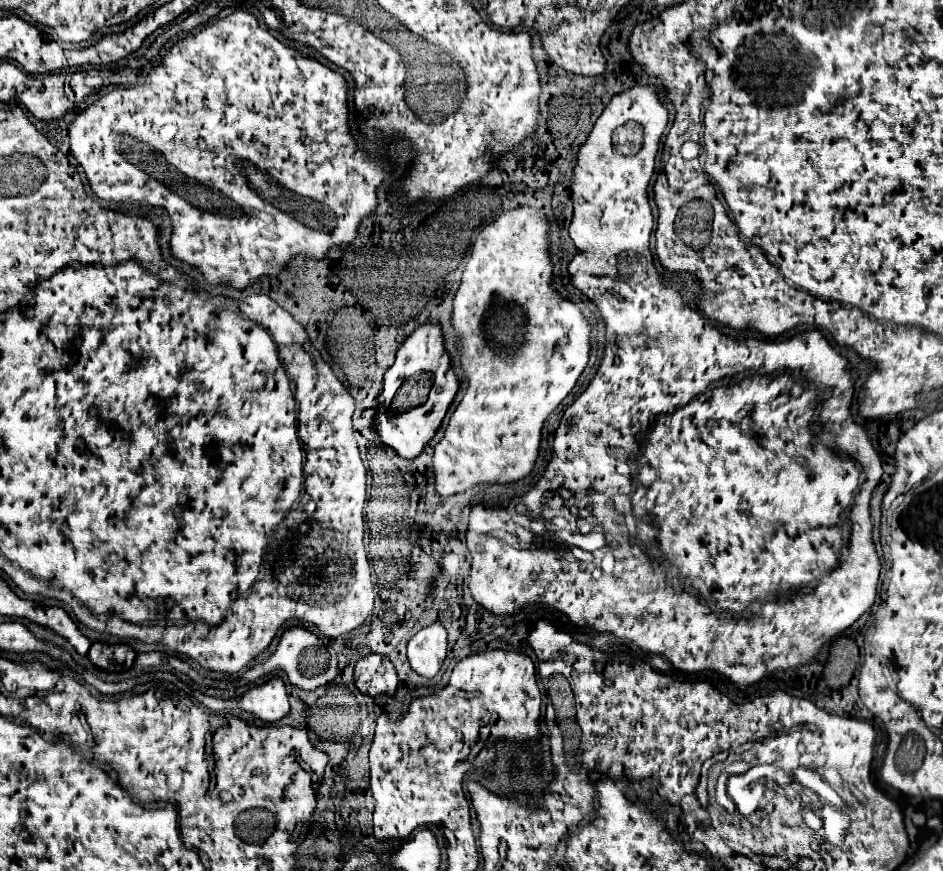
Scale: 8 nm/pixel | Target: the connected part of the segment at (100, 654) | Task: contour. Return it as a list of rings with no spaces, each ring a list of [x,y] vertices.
[[[94,642],[88,658],[92,664],[96,664],[102,670],[108,672],[122,672],[128,670],[134,664],[136,652],[128,644],[104,644],[104,642]]]

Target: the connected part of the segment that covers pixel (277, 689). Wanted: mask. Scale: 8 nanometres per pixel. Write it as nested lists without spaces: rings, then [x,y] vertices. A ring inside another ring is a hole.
[[[272,678],[260,686],[250,688],[240,700],[238,708],[256,714],[264,722],[276,722],[290,712],[288,694],[282,678]]]

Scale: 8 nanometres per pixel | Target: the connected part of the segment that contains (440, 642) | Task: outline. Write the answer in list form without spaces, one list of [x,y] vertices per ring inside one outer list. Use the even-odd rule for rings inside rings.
[[[434,622],[408,640],[408,660],[412,668],[426,676],[434,678],[446,658],[446,628],[440,622]]]

